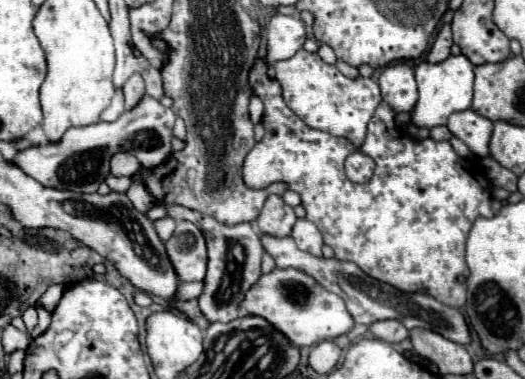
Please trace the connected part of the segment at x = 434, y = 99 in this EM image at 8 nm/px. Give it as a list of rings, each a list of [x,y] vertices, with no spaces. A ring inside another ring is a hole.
[[[461,53],[449,55],[441,63],[419,63],[415,69],[415,79],[419,87],[419,99],[411,113],[411,121],[417,127],[433,129],[435,125],[445,125],[447,117],[457,111],[465,111],[471,107],[473,101],[473,79],[475,79],[475,65]]]

